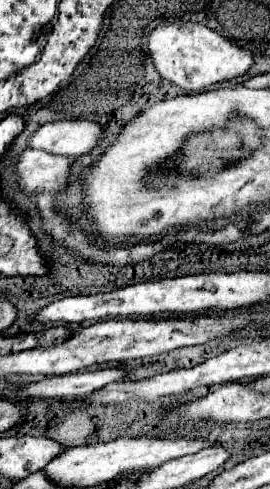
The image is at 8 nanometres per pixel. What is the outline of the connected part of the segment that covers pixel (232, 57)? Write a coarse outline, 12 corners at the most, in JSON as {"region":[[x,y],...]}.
{"region":[[198,22],[148,36],[162,78],[188,92],[242,76],[250,50]]}

